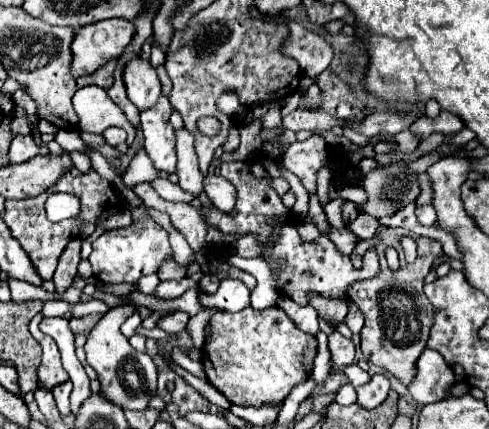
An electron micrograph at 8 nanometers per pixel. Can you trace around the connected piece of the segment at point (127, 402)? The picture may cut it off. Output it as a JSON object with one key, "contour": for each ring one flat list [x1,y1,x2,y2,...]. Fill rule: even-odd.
{"contour":[[114,307,114,309,108,309,102,319,94,325,94,329,90,331,88,335,88,341,84,345,86,349,86,359,88,363,94,367,94,371,98,373,98,379,100,379,100,391,104,393,104,397,110,401,110,403,116,403,118,407,124,407,124,409,136,409,136,411,142,411,146,409,146,403,148,399,156,393,156,365,154,361,146,355,146,353,138,353,130,347,128,343,128,337,122,335,120,327,124,323,124,319,134,311,134,307],[126,363,134,363,138,369,140,369,140,377,142,377,142,393,134,393,126,381,120,377,120,371]]}

